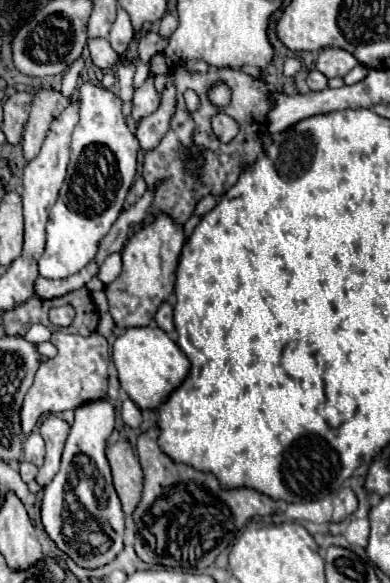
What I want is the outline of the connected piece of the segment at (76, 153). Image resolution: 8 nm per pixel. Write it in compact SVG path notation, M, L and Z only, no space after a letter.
M92 82L78 88L80 120L72 134L72 156L68 176L46 224L46 250L38 260L40 276L48 280L78 274L98 254L100 240L122 214L126 192L136 176L138 138L128 128L122 114L122 100Z

